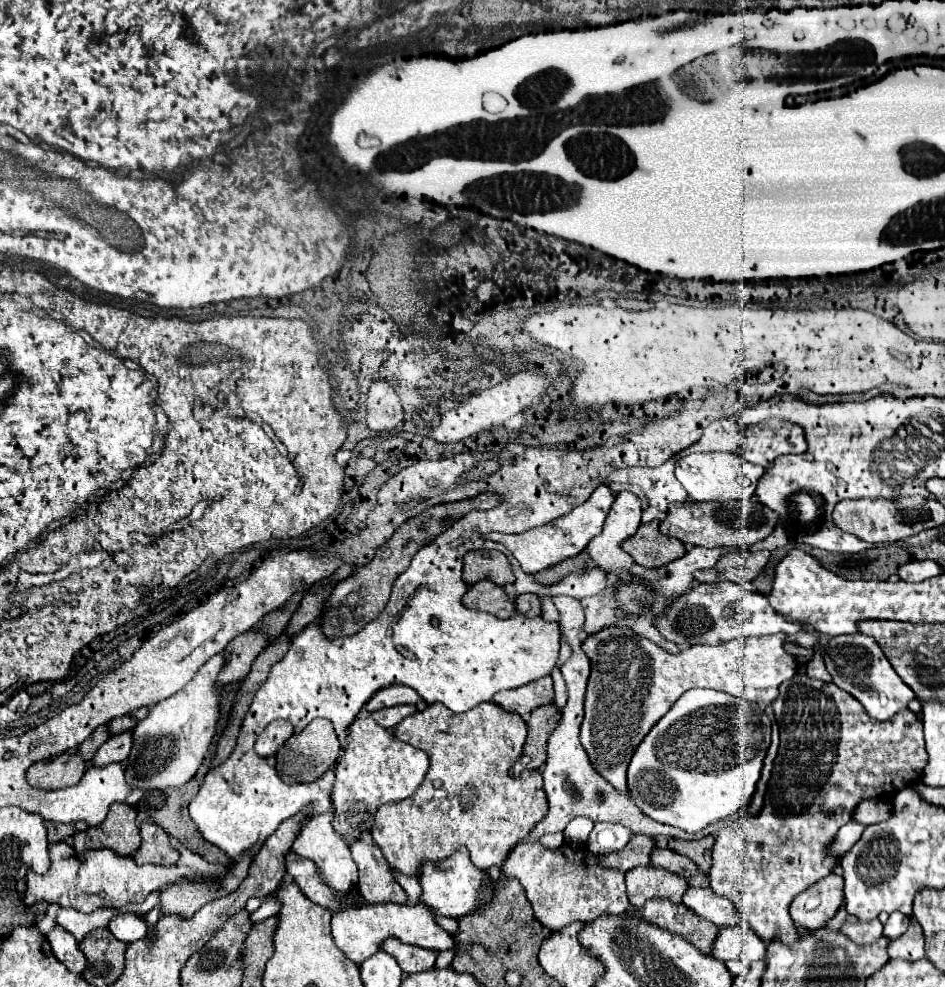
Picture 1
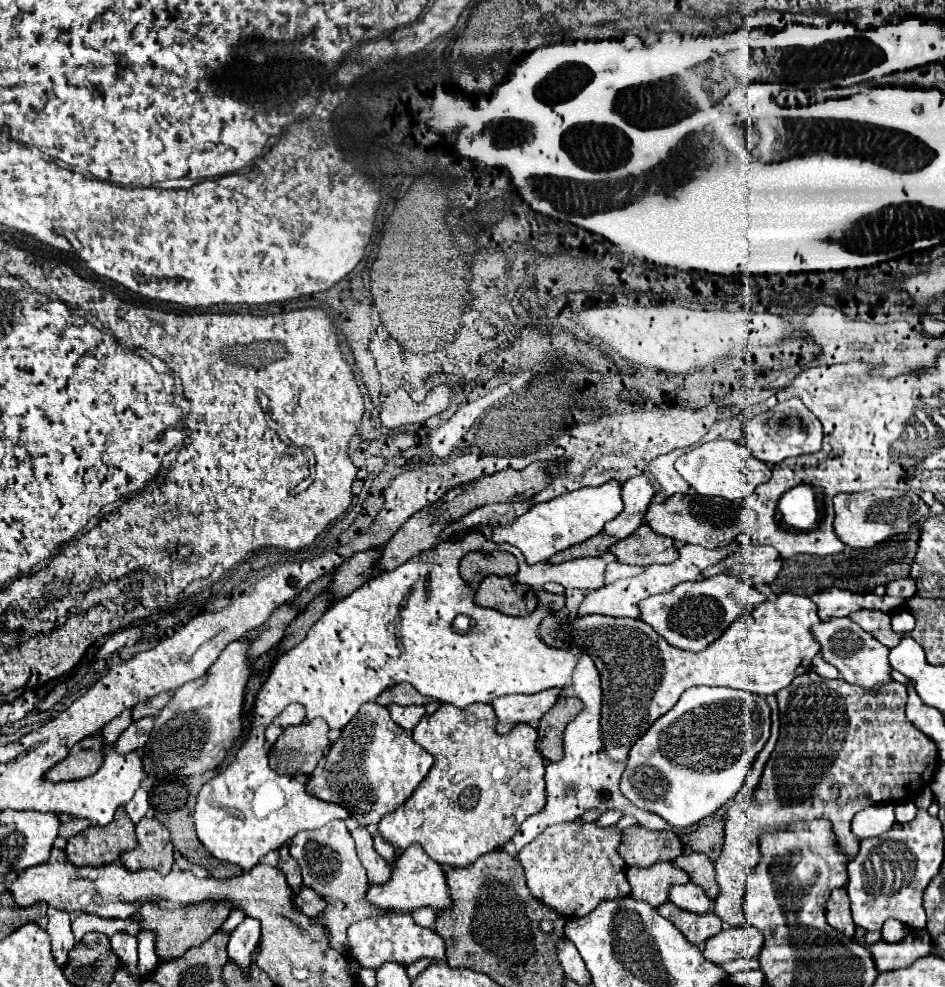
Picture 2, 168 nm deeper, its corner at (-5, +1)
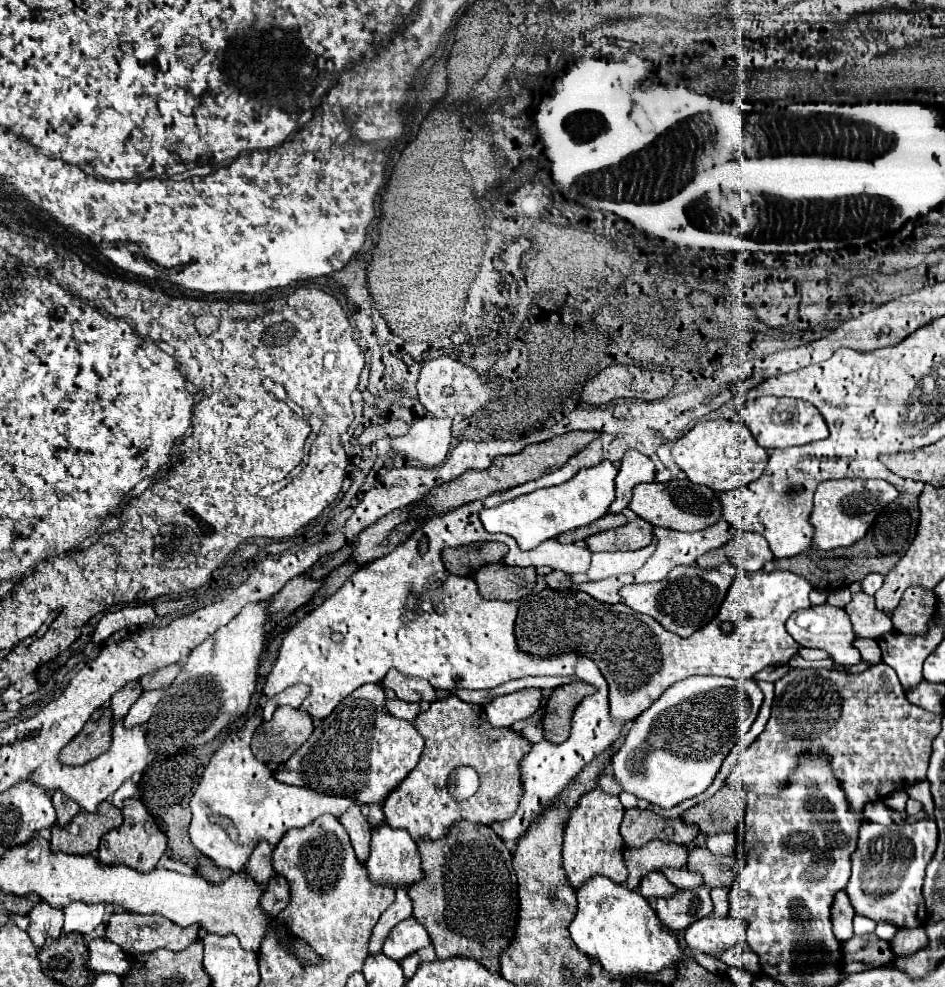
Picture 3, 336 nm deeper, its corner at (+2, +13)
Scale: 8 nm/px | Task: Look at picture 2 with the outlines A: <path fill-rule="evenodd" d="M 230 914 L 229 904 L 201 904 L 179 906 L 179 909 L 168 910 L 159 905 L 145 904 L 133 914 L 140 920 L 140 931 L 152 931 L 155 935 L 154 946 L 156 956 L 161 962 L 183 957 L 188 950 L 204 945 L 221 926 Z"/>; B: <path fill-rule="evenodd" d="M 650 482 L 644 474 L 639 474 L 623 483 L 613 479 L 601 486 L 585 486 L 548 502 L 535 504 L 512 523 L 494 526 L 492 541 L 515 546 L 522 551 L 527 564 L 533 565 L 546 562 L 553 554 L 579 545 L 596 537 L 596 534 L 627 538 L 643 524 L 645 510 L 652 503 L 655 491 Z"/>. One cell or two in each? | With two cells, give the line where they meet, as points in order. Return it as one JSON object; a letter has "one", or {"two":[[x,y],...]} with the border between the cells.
{"A":"one","B":{"two":[[623,483],[620,490],[622,509],[602,528],[603,532]]}}

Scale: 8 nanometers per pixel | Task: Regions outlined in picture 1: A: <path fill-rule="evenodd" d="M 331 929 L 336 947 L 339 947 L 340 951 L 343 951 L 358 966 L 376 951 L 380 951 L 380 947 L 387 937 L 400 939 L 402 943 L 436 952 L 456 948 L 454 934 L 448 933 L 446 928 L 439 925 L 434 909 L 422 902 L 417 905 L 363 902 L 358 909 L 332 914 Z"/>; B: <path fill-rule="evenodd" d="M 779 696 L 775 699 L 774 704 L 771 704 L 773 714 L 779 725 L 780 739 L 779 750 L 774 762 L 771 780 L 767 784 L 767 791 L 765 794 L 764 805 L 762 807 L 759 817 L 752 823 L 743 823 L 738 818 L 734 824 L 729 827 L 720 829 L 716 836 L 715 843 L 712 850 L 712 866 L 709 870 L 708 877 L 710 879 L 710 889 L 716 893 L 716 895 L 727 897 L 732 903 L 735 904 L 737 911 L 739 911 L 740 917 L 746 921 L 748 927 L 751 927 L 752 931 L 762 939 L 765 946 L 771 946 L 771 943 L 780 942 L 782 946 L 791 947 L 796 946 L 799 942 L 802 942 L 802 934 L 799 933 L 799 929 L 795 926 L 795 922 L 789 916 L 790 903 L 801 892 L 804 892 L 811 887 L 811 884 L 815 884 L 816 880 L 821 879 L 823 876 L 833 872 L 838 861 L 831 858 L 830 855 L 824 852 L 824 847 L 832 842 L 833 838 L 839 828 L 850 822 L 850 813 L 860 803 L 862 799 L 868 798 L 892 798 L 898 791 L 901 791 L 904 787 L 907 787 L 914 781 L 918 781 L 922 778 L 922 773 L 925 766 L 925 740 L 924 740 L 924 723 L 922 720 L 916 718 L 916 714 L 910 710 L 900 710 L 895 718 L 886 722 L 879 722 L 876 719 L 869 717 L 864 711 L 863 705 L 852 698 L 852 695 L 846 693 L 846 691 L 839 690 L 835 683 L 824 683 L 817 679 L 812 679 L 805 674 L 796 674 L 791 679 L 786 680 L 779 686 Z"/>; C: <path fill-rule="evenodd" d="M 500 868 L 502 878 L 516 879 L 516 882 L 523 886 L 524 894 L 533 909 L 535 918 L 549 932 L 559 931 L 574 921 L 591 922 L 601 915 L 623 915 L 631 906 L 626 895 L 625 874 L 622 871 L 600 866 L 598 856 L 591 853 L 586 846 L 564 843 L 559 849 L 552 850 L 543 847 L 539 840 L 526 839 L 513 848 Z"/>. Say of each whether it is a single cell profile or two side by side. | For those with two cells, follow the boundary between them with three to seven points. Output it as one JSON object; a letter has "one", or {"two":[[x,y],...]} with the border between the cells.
{"A":"one","B":"one","C":"one"}

